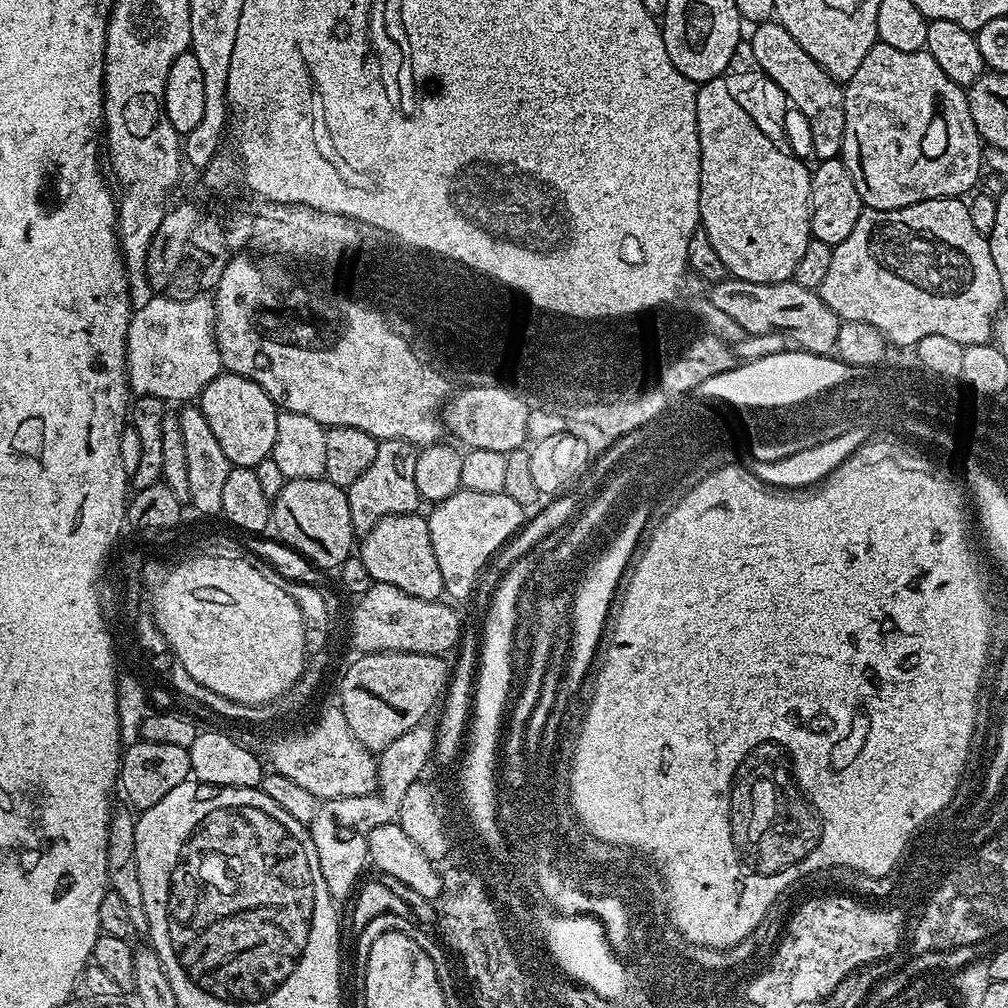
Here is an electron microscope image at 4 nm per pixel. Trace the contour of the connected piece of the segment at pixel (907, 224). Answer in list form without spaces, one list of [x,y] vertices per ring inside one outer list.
[[[945,198],[942,200],[923,200],[917,204],[911,204],[898,210],[874,210],[864,208],[860,213],[858,222],[854,222],[854,230],[841,244],[835,245],[830,258],[830,271],[826,274],[822,286],[818,289],[822,302],[834,310],[841,321],[864,322],[874,326],[884,334],[885,341],[889,345],[908,344],[914,346],[922,338],[930,334],[942,334],[942,338],[950,338],[962,345],[986,344],[993,339],[992,326],[996,317],[1000,315],[1005,307],[1006,293],[1002,290],[1002,278],[998,278],[998,270],[994,267],[994,257],[990,255],[988,237],[978,234],[974,222],[970,218],[968,204],[960,198]]]

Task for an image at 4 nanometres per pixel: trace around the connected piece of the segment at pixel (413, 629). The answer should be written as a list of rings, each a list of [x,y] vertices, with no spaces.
[[[373,583],[364,596],[355,601],[356,609],[352,612],[352,644],[361,653],[369,652],[428,652],[431,656],[444,656],[455,649],[461,642],[462,625],[460,616],[451,608],[451,603],[444,604],[443,599],[423,600],[408,596],[398,586]]]

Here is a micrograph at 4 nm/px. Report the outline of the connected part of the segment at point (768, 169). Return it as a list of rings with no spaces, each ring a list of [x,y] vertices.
[[[723,78],[707,80],[705,84],[699,85],[696,90],[696,125],[698,126],[698,142],[700,143],[700,222],[702,232],[708,235],[708,244],[711,251],[718,258],[722,258],[725,269],[735,279],[746,282],[758,282],[759,284],[780,284],[783,280],[792,280],[794,266],[802,258],[806,250],[806,242],[812,240],[812,203],[810,202],[810,190],[812,189],[812,173],[809,165],[804,165],[798,157],[792,156],[791,151],[783,152],[777,150],[774,142],[769,142],[754,126],[750,114],[734,102],[734,97],[726,90],[726,82]]]

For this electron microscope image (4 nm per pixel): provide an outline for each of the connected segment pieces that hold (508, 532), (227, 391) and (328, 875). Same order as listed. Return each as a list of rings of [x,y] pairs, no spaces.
[[[461,490],[431,511],[426,516],[430,542],[434,546],[434,558],[438,558],[438,570],[442,570],[444,591],[453,596],[453,601],[464,600],[472,591],[477,591],[485,564],[516,535],[526,520],[526,509],[504,491],[478,494]]]
[[[225,371],[204,387],[198,397],[198,407],[206,422],[210,422],[210,430],[214,430],[214,438],[218,438],[218,446],[222,446],[229,465],[256,469],[258,462],[271,457],[274,434],[278,430],[278,409],[260,384]]]
[[[364,796],[342,798],[341,800],[325,800],[317,807],[310,825],[314,850],[318,850],[318,866],[322,870],[322,878],[326,878],[326,890],[330,890],[333,900],[343,902],[357,891],[361,883],[360,875],[364,867],[369,867],[368,839],[364,836],[352,836],[352,820],[360,824],[360,828],[376,828],[376,820],[368,820],[368,804],[364,804]]]

